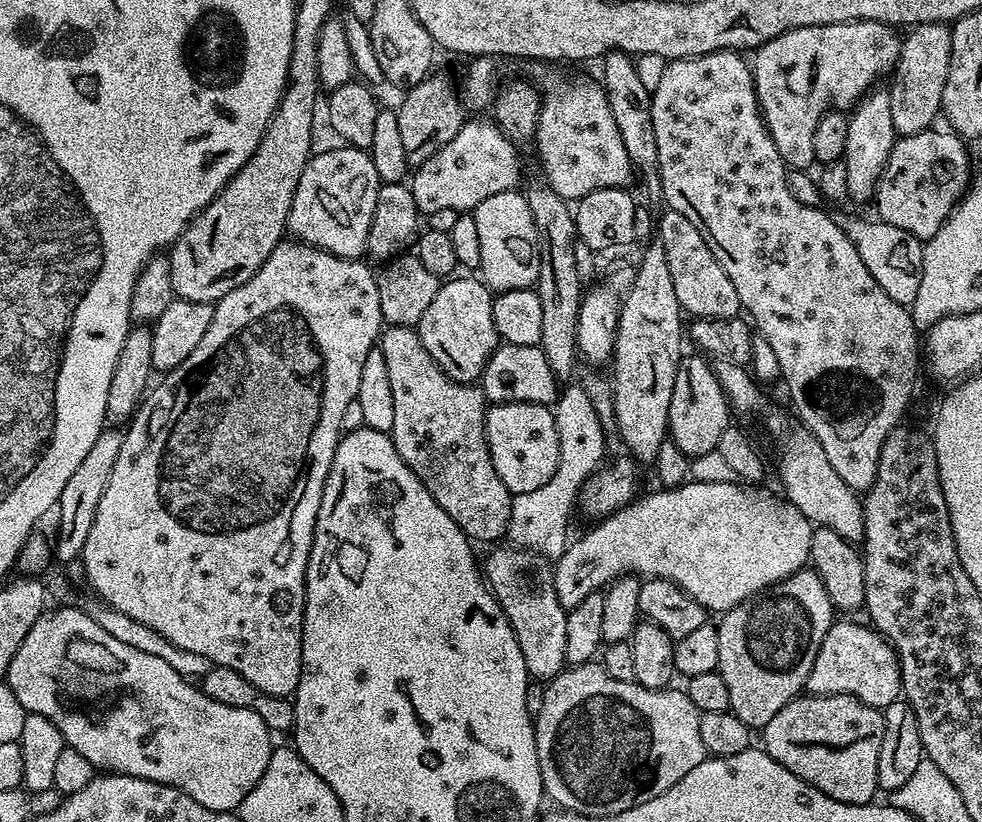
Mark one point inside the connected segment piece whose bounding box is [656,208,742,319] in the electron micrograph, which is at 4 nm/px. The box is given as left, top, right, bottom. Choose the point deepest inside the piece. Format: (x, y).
(704, 290)

